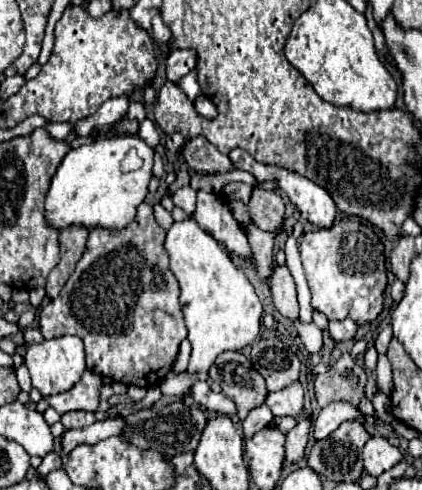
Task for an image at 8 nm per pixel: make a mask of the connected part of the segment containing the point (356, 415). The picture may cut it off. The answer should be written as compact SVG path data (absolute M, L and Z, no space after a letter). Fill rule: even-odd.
M336 402L328 408L322 408L314 422L314 438L324 440L328 438L344 420L356 420L356 422L374 422L374 416L364 416L358 408L352 408L352 404Z

